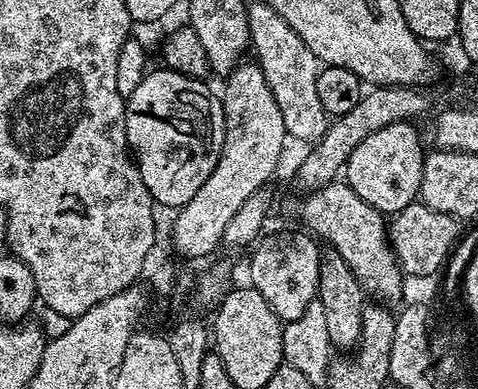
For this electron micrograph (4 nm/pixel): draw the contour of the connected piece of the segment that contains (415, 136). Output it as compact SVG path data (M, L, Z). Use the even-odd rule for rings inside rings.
M412 122L387 125L383 129L375 129L371 137L363 137L355 149L351 149L351 157L343 168L344 182L367 205L371 205L382 215L392 217L398 211L407 209L407 205L418 202L423 181L423 165L426 148L421 148L421 135Z

